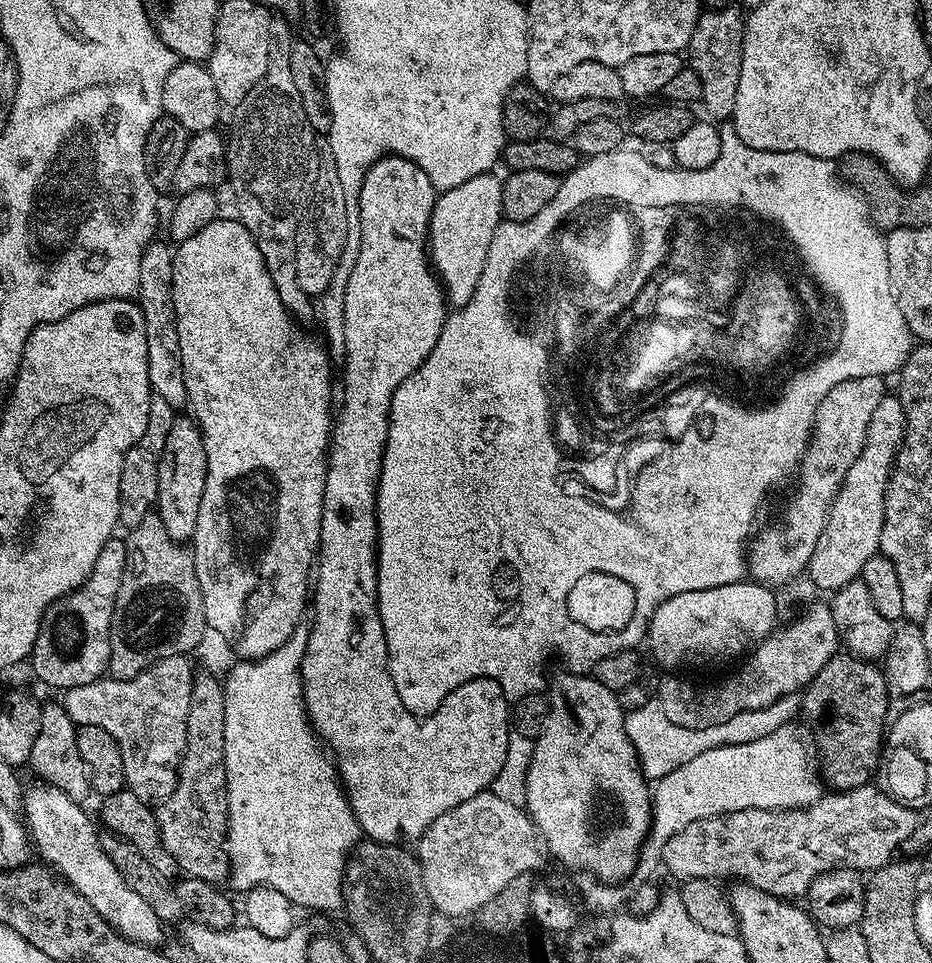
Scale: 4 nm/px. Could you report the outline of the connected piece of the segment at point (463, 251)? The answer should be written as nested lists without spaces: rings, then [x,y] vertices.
[[[483,172],[462,182],[462,186],[454,186],[437,195],[432,221],[428,223],[426,247],[430,253],[431,267],[444,289],[447,303],[453,309],[470,302],[474,286],[478,286],[478,278],[482,278],[490,242],[504,215],[503,189],[499,175],[496,177],[492,172]]]

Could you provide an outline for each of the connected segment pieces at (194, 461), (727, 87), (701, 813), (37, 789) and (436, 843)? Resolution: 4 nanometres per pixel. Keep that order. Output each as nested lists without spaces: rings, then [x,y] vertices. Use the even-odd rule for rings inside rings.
[[[182,415],[175,417],[156,461],[158,498],[155,511],[170,539],[188,542],[198,526],[198,506],[202,506],[202,490],[206,490],[206,446],[200,425],[195,419]]]
[[[731,6],[705,11],[696,23],[686,49],[687,63],[702,80],[702,108],[716,122],[727,121],[734,110],[734,94],[738,94],[738,74],[742,71],[744,22],[745,17],[739,16]]]
[[[785,726],[774,730],[774,734],[766,738],[758,738],[756,742],[742,742],[742,746],[718,746],[714,750],[706,750],[706,754],[698,754],[698,758],[690,758],[690,762],[678,766],[678,770],[670,770],[670,774],[655,781],[651,789],[651,843],[663,846],[670,838],[686,830],[686,826],[727,812],[751,808],[782,812],[789,808],[808,808],[814,802],[818,802],[822,795],[822,780],[818,775],[813,753],[812,756],[808,753],[803,738],[796,736],[794,729],[795,727]]]
[[[32,783],[36,784],[29,788],[27,785],[22,792],[22,819],[35,851],[36,848],[40,851],[39,859],[55,869],[78,894],[82,894],[82,898],[86,898],[86,902],[90,902],[90,906],[102,914],[104,921],[115,932],[139,944],[159,945],[166,931],[165,925],[158,914],[154,914],[154,910],[150,910],[150,906],[146,906],[146,902],[134,894],[130,886],[126,886],[118,870],[114,870],[114,862],[106,858],[91,818],[80,809],[83,807],[49,784]]]
[[[491,790],[479,792],[469,801],[462,802],[461,806],[439,815],[420,836],[416,847],[416,857],[420,862],[427,896],[433,904],[433,909],[447,917],[476,908],[480,902],[488,900],[496,890],[500,890],[506,880],[538,862],[534,836],[530,832],[528,822],[520,814],[520,806],[503,801]]]

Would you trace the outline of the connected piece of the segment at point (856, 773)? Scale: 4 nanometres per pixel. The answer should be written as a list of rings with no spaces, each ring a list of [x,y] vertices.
[[[851,654],[833,656],[816,679],[803,689],[802,712],[812,720],[821,719],[818,768],[829,789],[845,792],[869,783],[875,772],[877,775],[889,723],[888,687],[883,671],[873,661]]]

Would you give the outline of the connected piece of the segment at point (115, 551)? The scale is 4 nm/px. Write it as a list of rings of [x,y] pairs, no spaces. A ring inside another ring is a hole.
[[[108,540],[106,546],[102,546],[98,562],[94,562],[94,570],[90,570],[86,582],[82,582],[82,586],[75,588],[69,596],[55,600],[44,611],[30,657],[32,672],[42,683],[67,690],[74,686],[86,686],[108,672],[110,622],[114,614],[114,602],[118,598],[118,586],[122,586],[122,574],[125,570],[124,540]]]

